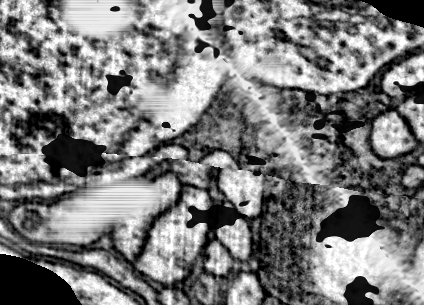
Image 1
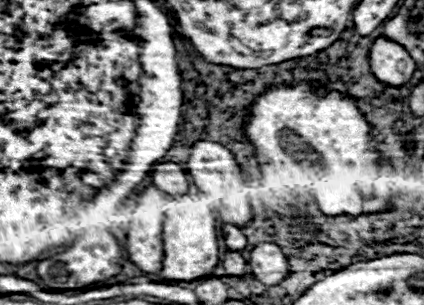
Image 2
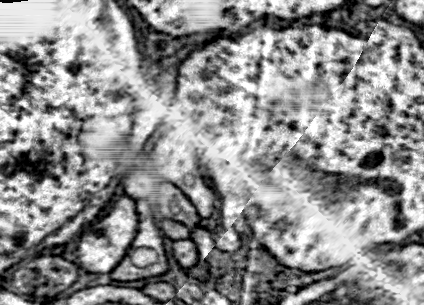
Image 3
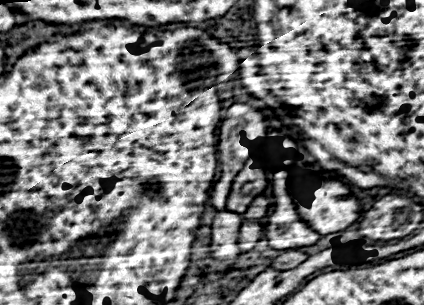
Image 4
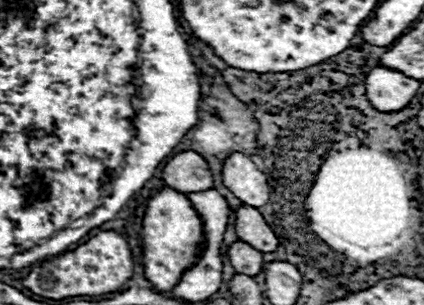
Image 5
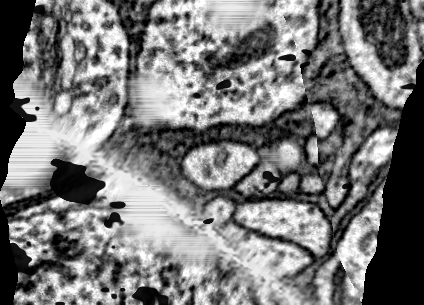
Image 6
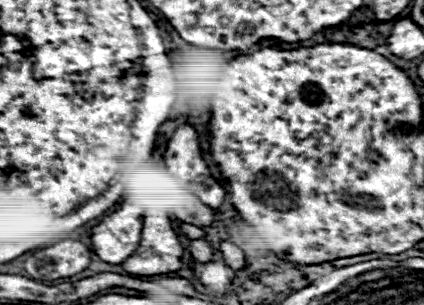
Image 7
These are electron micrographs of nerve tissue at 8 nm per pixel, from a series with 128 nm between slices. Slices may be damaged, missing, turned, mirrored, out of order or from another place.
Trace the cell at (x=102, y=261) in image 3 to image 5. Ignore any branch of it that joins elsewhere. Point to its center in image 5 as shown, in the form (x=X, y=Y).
(x=173, y=238)

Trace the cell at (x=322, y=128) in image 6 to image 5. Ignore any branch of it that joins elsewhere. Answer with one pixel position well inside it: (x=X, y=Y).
(x=283, y=281)

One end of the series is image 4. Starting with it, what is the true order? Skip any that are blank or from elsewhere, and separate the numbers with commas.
4, 3, 7, 6, 2, 1, 5

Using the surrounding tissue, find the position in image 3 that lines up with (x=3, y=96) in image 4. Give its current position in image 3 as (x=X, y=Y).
(x=413, y=30)

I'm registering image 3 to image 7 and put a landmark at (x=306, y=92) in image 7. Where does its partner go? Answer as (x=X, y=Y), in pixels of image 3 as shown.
(x=295, y=97)

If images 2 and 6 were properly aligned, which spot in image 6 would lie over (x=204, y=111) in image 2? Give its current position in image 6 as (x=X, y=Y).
(x=162, y=138)

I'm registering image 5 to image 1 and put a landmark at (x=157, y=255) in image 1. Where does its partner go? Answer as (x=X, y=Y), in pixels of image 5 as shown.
(x=177, y=271)

